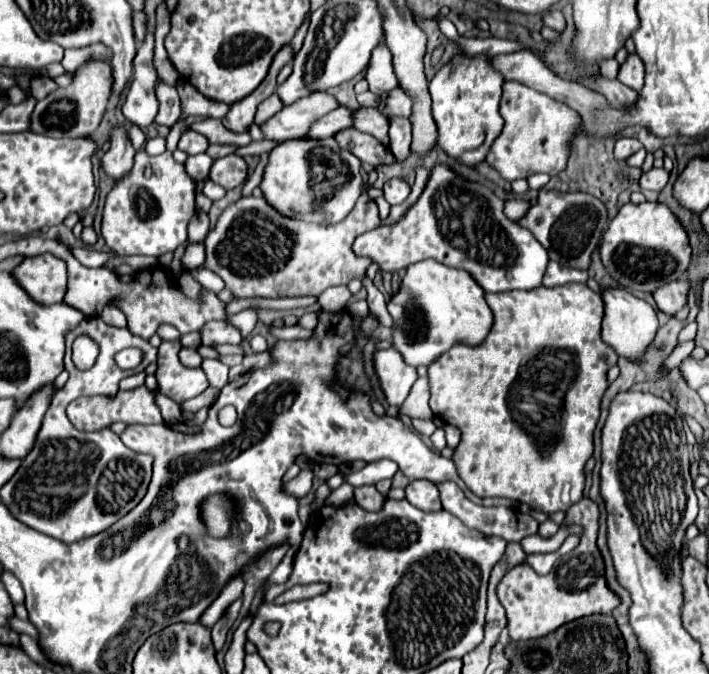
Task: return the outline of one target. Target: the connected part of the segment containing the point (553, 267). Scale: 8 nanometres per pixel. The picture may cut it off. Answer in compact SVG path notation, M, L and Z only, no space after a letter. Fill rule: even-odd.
M550 262L546 268L546 276L542 278L542 286L562 286L568 282L586 282L586 280L588 280L588 272L568 268L558 262Z

